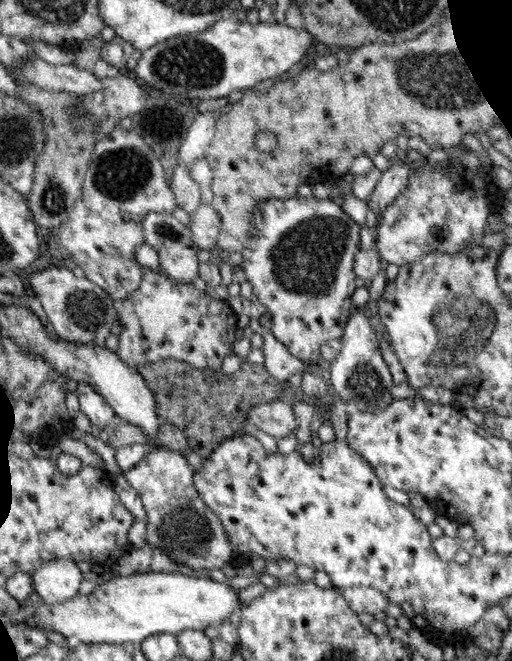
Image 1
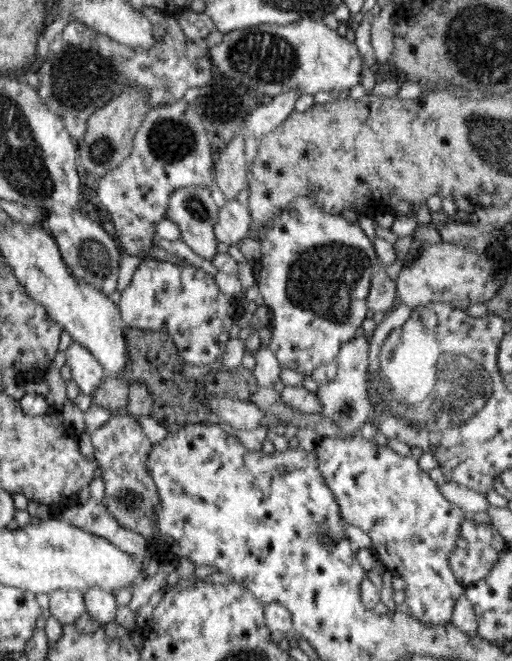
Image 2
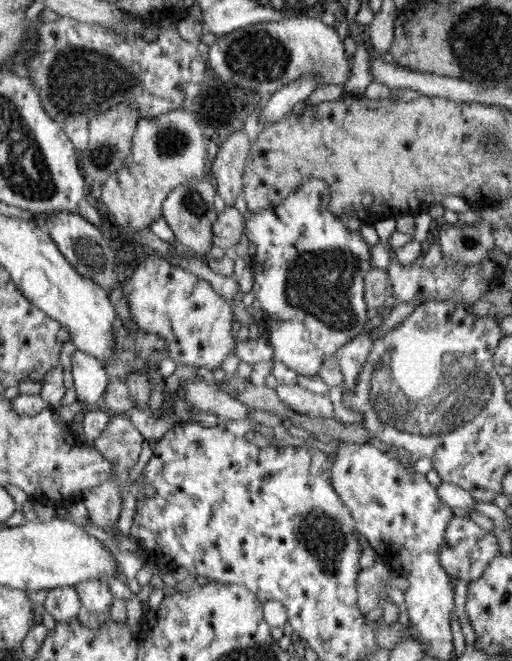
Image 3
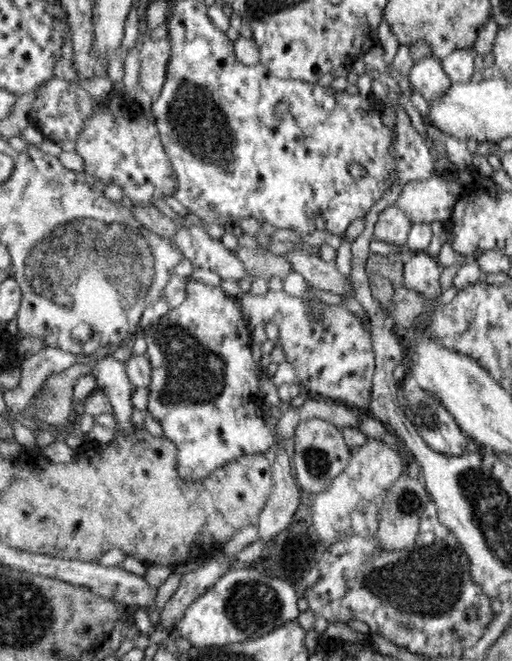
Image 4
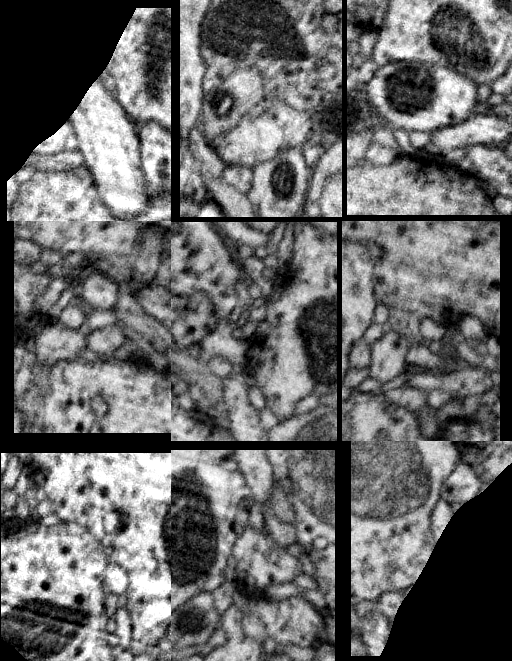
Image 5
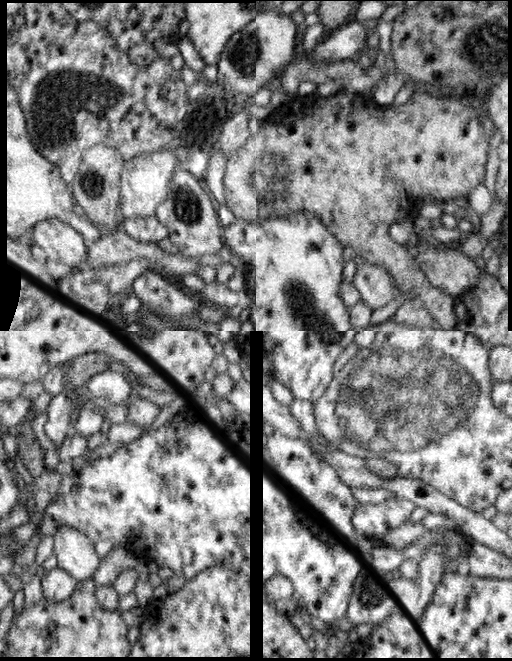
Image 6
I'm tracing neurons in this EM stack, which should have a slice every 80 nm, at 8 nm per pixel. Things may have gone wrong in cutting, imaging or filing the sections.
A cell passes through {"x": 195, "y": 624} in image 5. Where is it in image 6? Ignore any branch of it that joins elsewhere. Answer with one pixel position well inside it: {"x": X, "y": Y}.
{"x": 375, "y": 594}

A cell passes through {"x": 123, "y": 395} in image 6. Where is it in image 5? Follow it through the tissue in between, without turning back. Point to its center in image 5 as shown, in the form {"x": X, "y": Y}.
{"x": 100, "y": 294}

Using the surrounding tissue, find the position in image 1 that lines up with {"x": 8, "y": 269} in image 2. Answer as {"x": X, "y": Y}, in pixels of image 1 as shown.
{"x": 1, "y": 344}

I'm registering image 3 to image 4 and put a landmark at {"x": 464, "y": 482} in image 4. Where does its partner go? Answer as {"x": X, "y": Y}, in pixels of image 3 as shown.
{"x": 45, "y": 184}

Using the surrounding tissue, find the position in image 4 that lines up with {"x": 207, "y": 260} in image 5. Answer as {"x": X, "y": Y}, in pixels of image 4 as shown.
{"x": 331, "y": 368}

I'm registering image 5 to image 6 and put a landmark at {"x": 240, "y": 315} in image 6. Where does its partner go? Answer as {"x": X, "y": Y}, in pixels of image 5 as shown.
{"x": 256, "y": 301}

